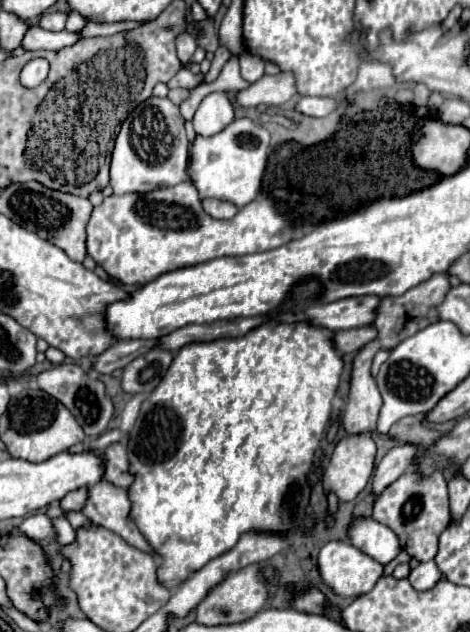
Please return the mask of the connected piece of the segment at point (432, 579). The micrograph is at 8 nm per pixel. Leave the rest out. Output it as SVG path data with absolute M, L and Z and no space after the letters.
M425 561L425 563L419 563L419 565L411 571L409 583L411 583L417 591L429 591L441 577L443 577L443 573L439 571L437 563L435 563L435 561Z

